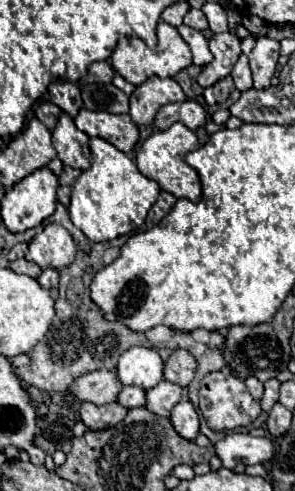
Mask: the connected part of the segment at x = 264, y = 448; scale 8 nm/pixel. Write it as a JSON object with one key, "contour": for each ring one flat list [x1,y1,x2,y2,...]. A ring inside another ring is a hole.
{"contour":[[229,432,225,438,215,442,215,456,225,468,235,468,239,462,263,464,273,458,273,440,269,436,255,438,247,432]]}

